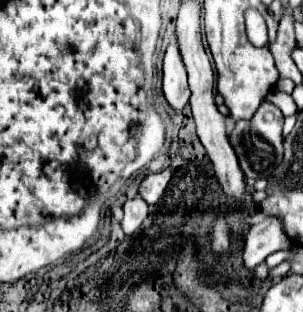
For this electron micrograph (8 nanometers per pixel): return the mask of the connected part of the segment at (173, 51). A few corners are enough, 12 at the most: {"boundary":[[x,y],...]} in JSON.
{"boundary":[[175,40],[163,58],[163,94],[175,112],[191,96]]}

